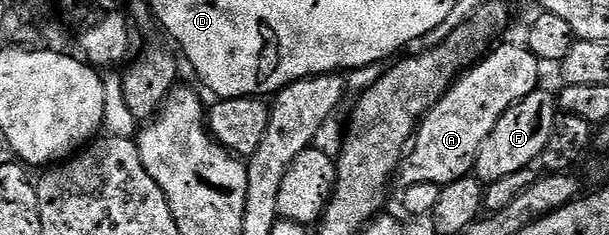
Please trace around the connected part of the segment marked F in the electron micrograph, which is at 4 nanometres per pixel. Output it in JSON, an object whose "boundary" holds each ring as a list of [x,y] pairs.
{"boundary":[[[539,87],[532,95],[514,104],[500,123],[492,127],[492,135],[484,139],[478,158],[474,160],[473,172],[483,186],[496,183],[496,179],[505,179],[521,169],[529,169],[541,158],[544,146],[548,144],[548,135],[552,135],[552,123],[560,112],[555,94],[545,93],[544,89]]]}

